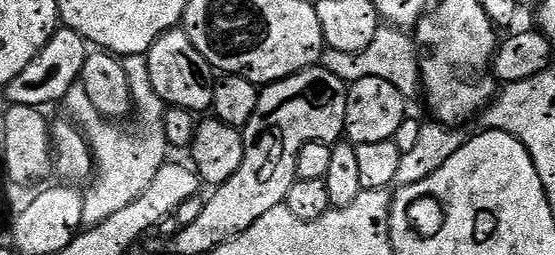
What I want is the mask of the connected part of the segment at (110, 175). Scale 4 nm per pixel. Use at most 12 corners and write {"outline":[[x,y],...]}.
{"outline":[[145,55],[121,59],[130,128],[76,81],[62,101],[96,167],[83,229],[141,196],[167,163],[166,105]]}

